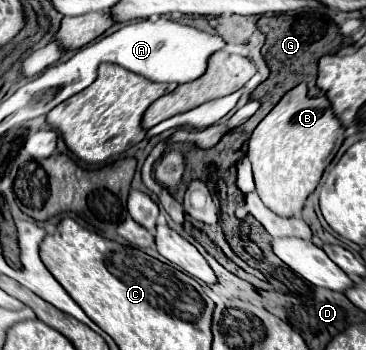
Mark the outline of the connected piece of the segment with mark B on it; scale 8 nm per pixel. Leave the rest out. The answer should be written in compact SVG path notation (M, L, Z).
M306 85L288 91L258 123L248 143L248 159L254 169L256 193L262 203L280 217L300 217L304 201L316 189L342 141L344 127L338 123L324 95L308 97Z

